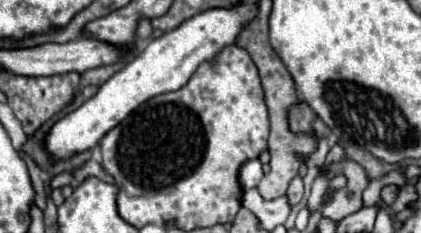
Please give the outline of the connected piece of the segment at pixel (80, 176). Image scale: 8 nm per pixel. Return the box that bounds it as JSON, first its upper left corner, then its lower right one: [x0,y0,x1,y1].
[73,159,113,185]

